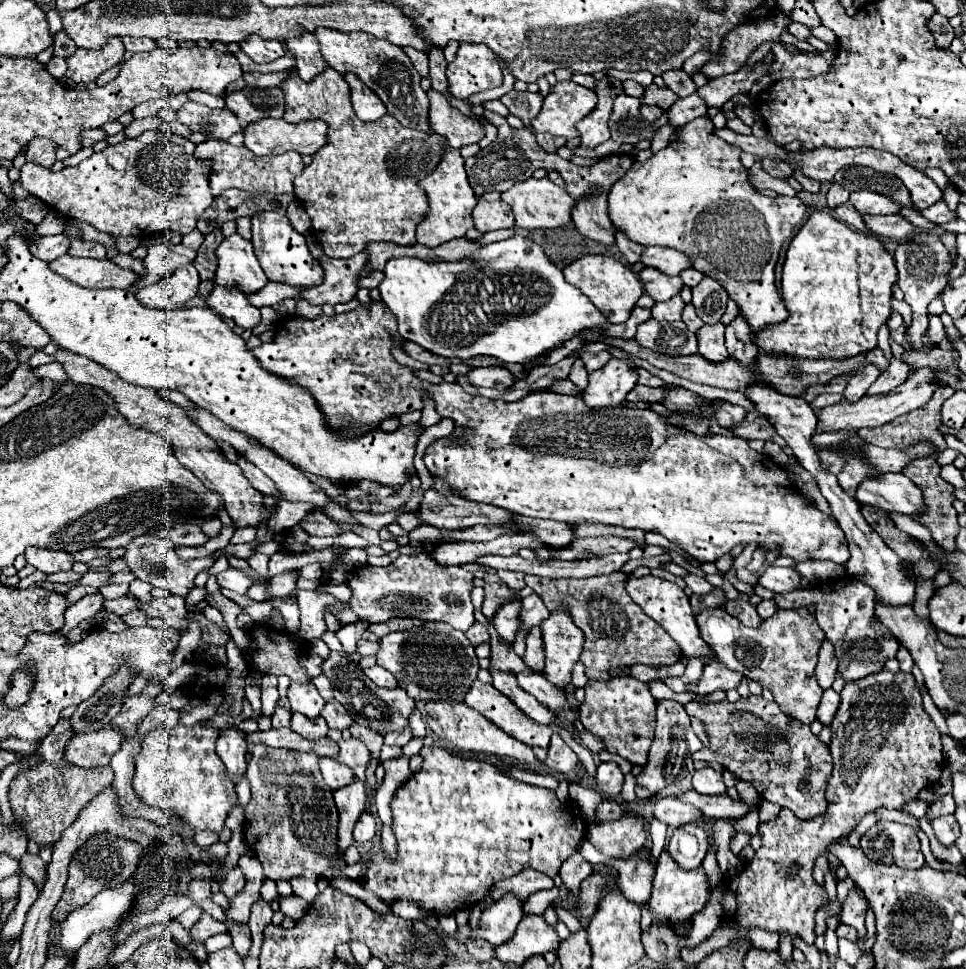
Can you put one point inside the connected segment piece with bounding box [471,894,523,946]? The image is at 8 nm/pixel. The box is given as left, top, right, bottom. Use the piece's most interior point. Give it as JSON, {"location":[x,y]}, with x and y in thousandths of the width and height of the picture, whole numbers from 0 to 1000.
{"location":[516,951]}

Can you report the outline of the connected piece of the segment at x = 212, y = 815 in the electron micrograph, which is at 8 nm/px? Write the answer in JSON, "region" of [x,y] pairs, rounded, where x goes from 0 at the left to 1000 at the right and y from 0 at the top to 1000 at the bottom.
{"region":[[[214,743],[204,745],[202,749],[185,747],[177,753],[165,749],[154,755],[140,782],[138,813],[150,830],[165,832],[187,842],[202,857],[220,857],[227,861],[237,836],[245,830],[245,817],[231,784],[223,776],[227,753],[212,745]]]}

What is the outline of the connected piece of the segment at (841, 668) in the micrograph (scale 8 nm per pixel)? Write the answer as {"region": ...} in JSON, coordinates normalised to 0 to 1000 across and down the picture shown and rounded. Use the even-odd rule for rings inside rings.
{"region":[[[887,596],[873,599],[873,605],[879,605],[879,646],[875,654],[875,667],[879,669],[875,673],[866,671],[869,673],[866,677],[887,677],[887,679],[871,679],[866,687],[866,696],[873,702],[883,704],[883,702],[891,702],[902,696],[910,696],[910,691],[916,689],[916,683],[929,677],[931,663],[922,654],[922,650],[918,650],[918,646],[914,646],[910,638],[906,636],[906,611],[893,601],[889,601]]]}

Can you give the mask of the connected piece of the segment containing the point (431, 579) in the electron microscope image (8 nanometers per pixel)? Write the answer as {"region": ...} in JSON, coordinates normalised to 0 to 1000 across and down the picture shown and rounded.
{"region":[[[444,572],[413,574],[399,586],[367,586],[359,592],[359,603],[365,609],[365,632],[372,638],[380,638],[382,642],[401,642],[409,636],[423,636],[434,638],[436,642],[454,640],[477,652],[483,652],[492,642],[490,623],[486,617],[490,607],[490,592],[477,584],[454,584]]]}

